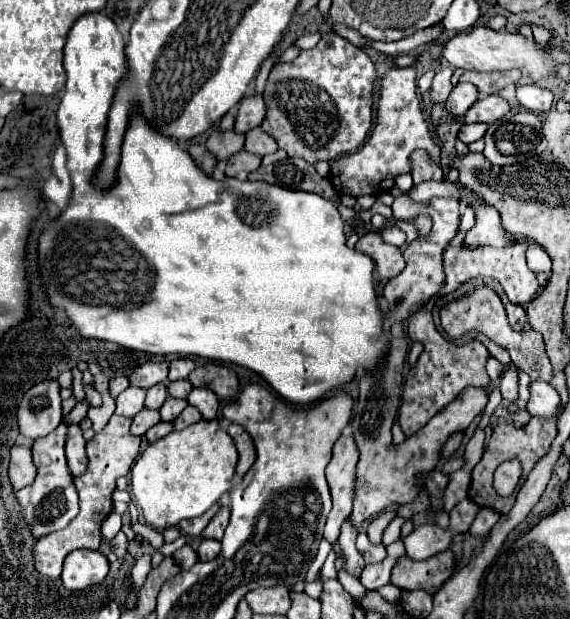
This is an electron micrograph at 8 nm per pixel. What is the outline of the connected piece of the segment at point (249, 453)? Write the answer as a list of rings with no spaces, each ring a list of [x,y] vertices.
[[[231,424],[227,428],[227,434],[233,438],[235,446],[237,446],[237,452],[239,452],[239,462],[237,462],[237,474],[239,476],[245,476],[247,470],[253,466],[255,462],[255,446],[253,446],[253,440],[251,436],[239,426],[239,424]]]

